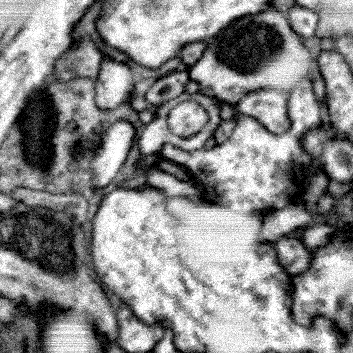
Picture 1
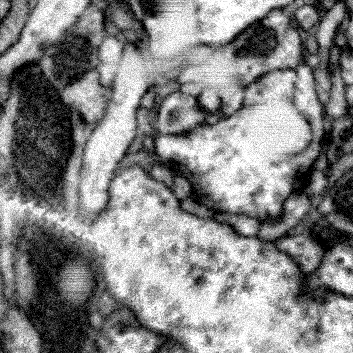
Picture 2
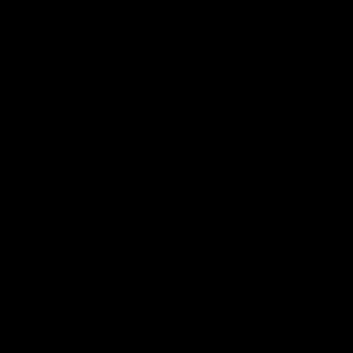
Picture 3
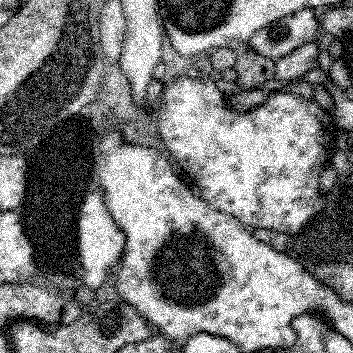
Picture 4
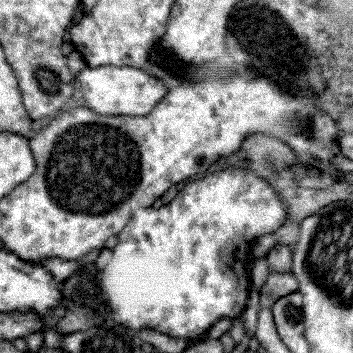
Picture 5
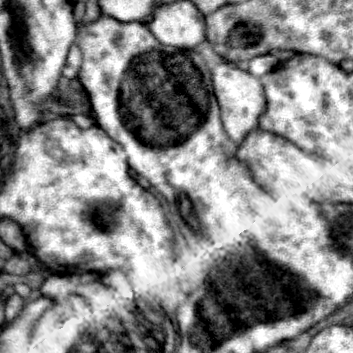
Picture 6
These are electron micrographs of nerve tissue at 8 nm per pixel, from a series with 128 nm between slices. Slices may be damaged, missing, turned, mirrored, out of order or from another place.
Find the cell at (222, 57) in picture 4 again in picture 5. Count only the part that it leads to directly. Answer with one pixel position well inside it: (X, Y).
(279, 260)

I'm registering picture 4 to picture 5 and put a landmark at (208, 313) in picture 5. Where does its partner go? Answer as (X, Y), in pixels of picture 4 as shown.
(297, 121)

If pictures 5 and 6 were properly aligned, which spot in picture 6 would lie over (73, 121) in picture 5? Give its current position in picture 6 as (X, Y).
(205, 67)

